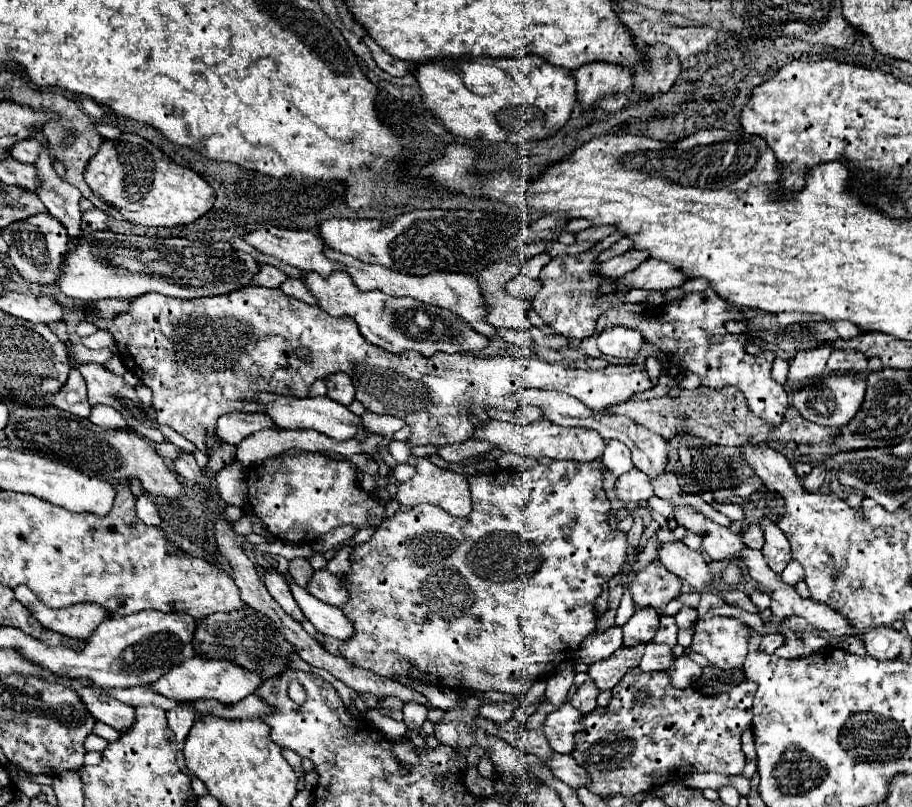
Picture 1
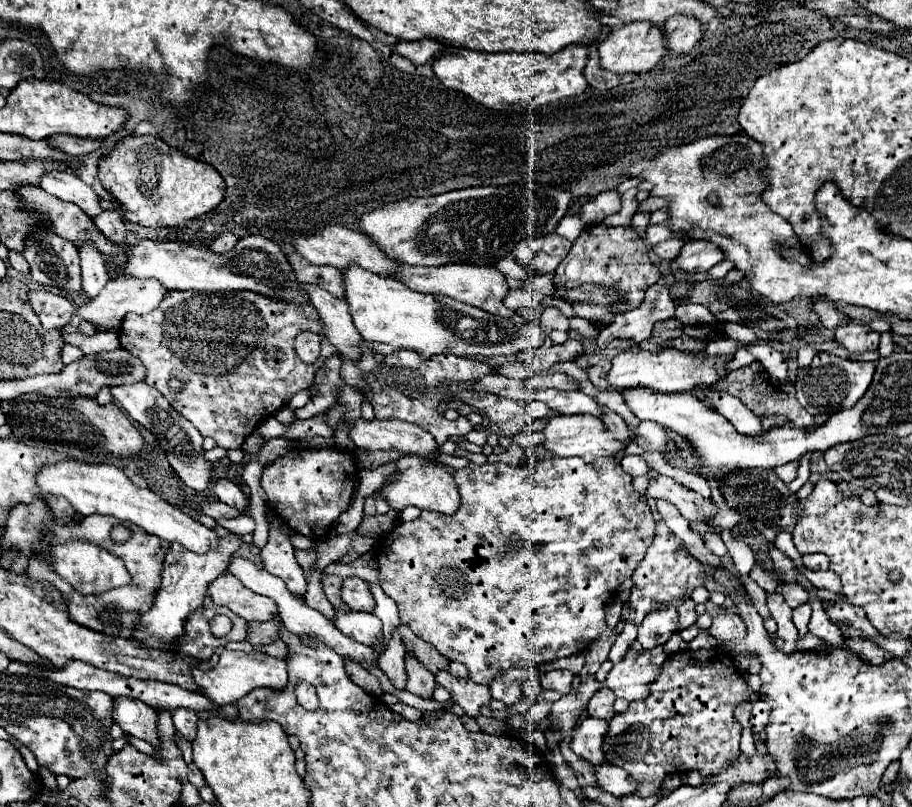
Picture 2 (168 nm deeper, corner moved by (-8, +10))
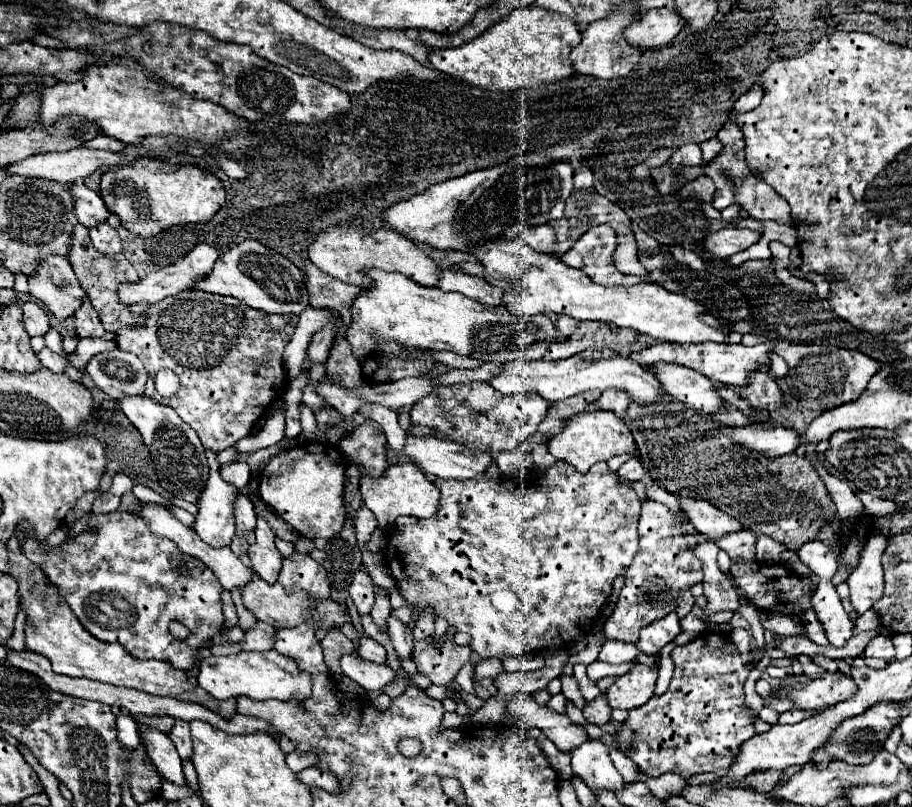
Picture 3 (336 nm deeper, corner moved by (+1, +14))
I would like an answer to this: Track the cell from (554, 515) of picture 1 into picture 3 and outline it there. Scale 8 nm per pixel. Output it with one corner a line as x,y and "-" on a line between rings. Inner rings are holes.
555,461
547,471
535,473
533,481
529,481
527,487
524,487
519,478
499,475
499,477
491,479
485,473
479,473
477,477
473,477
469,481
435,479
435,485
441,491
439,511
433,517
419,519
413,525
395,527
389,535
389,543
387,543
387,551
385,551
385,563
389,567
393,581
395,581
395,587
399,591
399,595
407,601
407,607
413,613
417,611
417,615
423,615
425,609
431,609
433,617
443,617
449,623
449,627
453,627
455,631
463,631
463,633
471,635
469,647
481,659
491,659
491,657
507,659
513,655
527,657
527,655
531,655
535,651
543,651
543,649
569,649
571,647
569,643
573,643
577,637
583,637
591,631
601,607
605,605
605,601
611,595
613,579
627,571
627,567
633,563
633,557
637,553
637,543
639,543
637,523
639,523
639,513
641,513
641,501
637,499
631,485
625,485
617,473
609,471
605,461
599,461
597,465
593,465
593,469
589,469
587,473
579,473
567,461

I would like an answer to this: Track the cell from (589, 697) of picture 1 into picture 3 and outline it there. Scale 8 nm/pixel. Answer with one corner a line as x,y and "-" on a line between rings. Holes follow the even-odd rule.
597,697
589,703
585,703
583,707
583,715
589,723
595,723
595,725
603,725
611,719
611,709
609,709
609,703
605,701
605,697

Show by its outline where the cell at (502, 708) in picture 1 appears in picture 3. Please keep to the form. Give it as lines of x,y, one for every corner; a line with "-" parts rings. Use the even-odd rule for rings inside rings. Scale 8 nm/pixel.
485,659
485,661
481,661
481,663
477,665
477,669
475,669
475,679
477,679
477,681
495,679
497,675
501,675
501,671
505,671
501,659

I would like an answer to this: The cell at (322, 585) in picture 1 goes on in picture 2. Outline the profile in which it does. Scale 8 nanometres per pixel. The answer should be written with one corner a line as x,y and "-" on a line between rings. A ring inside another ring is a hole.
358,577
344,579
342,597
352,609
358,609
362,613
372,613
374,611
376,603
374,603
374,597
370,593
370,583
364,581
364,579
358,579

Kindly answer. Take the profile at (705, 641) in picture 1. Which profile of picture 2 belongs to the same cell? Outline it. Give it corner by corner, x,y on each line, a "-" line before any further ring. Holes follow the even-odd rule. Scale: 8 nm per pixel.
724,611
718,617
714,617
714,623
708,629
708,633
714,639
718,639
720,643
724,643
724,641
746,637
746,625
744,625
744,621
738,615

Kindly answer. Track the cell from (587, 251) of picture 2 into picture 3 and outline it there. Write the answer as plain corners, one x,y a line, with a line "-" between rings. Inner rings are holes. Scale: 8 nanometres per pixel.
595,225
583,233
575,245
559,259
575,269
581,269
599,285
635,285
641,277
625,275
613,265
613,251
617,247
617,235
609,225

